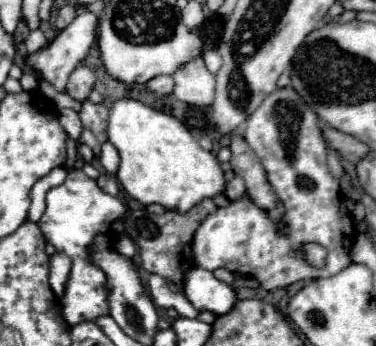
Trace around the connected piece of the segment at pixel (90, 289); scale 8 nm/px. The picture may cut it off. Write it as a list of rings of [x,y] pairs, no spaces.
[[[70,170],[66,182],[46,194],[46,212],[40,218],[38,226],[44,238],[58,252],[64,252],[72,260],[72,272],[62,296],[62,314],[70,326],[110,314],[106,274],[90,262],[90,246],[94,244],[94,238],[98,234],[106,234],[112,220],[120,216],[124,216],[124,204],[118,198],[102,192],[98,184],[90,180],[82,170]]]

